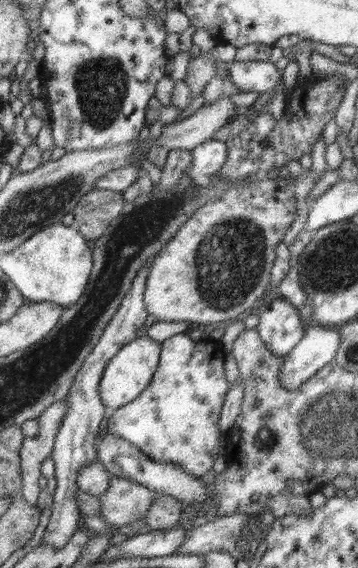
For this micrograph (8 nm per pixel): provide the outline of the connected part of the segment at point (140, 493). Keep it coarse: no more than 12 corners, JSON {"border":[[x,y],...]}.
{"border":[[111,475],[100,518],[117,527],[144,517],[152,491]]}

